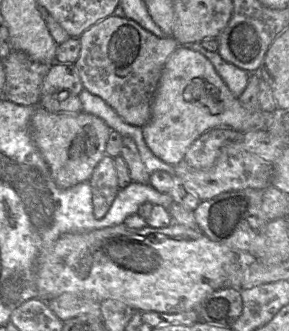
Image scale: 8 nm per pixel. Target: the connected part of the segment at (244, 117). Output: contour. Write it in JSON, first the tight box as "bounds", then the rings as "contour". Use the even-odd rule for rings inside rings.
{"bounds":[143,45,272,166],"contour":[[[183,45],[166,61],[151,103],[150,119],[143,126],[143,139],[151,152],[172,166],[182,162],[188,148],[204,132],[215,127],[230,127],[241,133],[266,130],[266,116],[272,112],[245,108],[217,73],[214,65],[202,53]]]}

